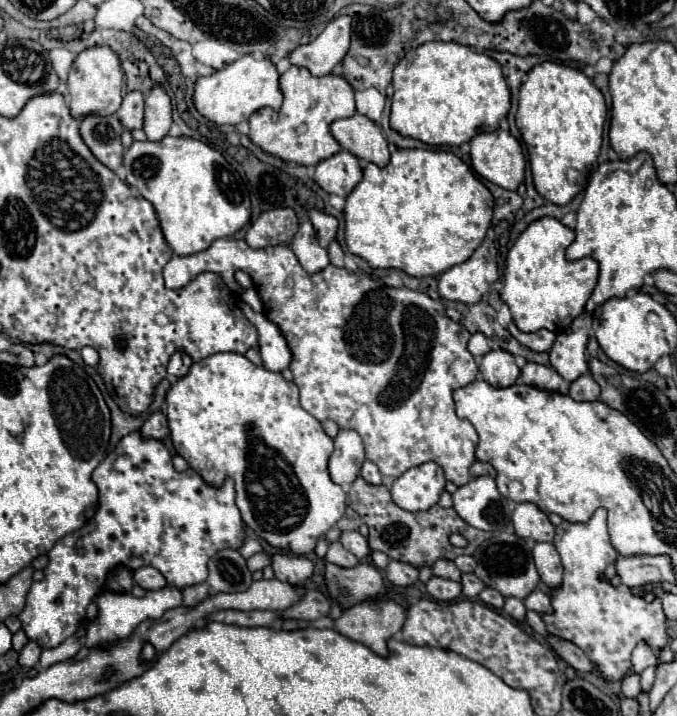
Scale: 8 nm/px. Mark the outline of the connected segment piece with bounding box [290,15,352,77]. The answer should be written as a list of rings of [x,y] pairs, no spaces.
[[[348,15],[332,19],[312,43],[300,45],[298,49],[292,51],[290,63],[306,67],[316,77],[332,73],[336,65],[342,65],[342,59],[350,47],[352,35],[350,23],[352,19]]]

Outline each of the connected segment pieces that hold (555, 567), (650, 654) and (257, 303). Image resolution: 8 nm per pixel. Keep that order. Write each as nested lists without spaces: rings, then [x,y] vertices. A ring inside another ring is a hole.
[[[536,543],[536,549],[532,551],[534,555],[534,563],[538,569],[540,579],[550,587],[560,587],[562,583],[562,563],[560,563],[560,555],[554,549],[552,543]]]
[[[642,641],[642,643],[638,643],[636,649],[632,651],[630,661],[632,661],[632,669],[634,669],[634,673],[642,673],[646,667],[656,665],[656,663],[658,663],[658,657],[656,657],[654,649],[652,649],[646,641]]]
[[[246,289],[246,291],[242,293],[242,299],[244,299],[256,313],[262,311],[262,300],[260,295],[256,293],[256,289]]]

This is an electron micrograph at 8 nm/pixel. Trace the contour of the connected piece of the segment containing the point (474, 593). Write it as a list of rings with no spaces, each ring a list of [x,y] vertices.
[[[464,573],[464,575],[462,575],[462,591],[464,591],[464,595],[466,595],[468,599],[478,597],[478,593],[480,593],[484,587],[486,587],[486,585],[484,585],[474,573]]]

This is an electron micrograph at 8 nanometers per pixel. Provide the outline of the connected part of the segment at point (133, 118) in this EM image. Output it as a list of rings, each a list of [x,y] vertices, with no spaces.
[[[130,91],[120,109],[116,111],[120,123],[128,129],[128,131],[134,131],[134,129],[142,129],[142,119],[144,119],[144,95],[140,91]]]

